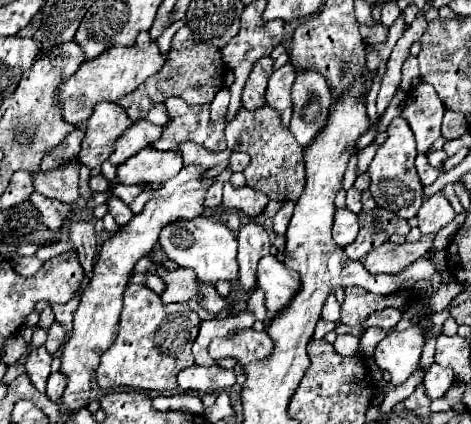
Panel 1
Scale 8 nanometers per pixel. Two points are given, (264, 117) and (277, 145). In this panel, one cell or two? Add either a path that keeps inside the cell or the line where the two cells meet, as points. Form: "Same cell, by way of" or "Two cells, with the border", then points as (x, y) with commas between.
Same cell, by way of (278, 131)

